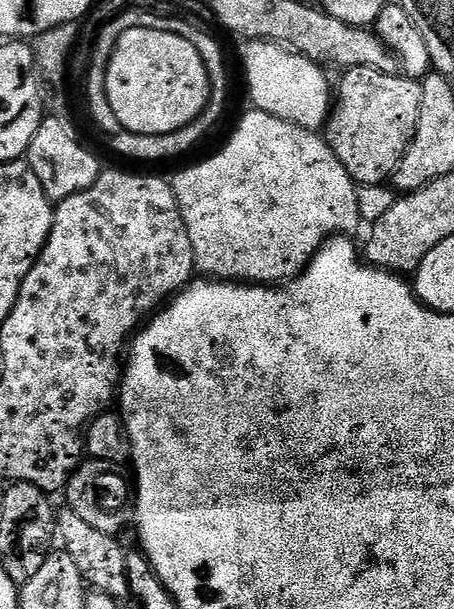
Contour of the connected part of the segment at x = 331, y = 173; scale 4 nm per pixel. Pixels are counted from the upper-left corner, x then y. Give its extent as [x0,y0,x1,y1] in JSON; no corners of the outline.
[171,109,363,285]

